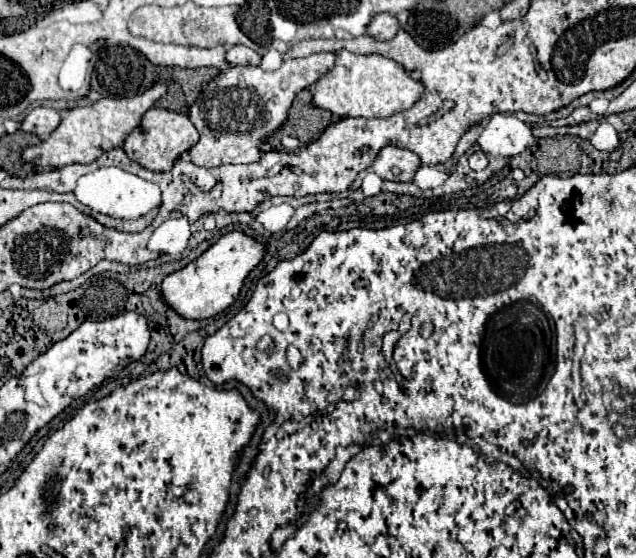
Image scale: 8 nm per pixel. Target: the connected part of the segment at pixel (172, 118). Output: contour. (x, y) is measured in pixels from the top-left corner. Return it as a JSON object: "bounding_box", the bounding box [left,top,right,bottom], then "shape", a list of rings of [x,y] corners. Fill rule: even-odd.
{"bounding_box":[122,108,200,172],"shape":[[[152,108],[142,118],[142,124],[126,138],[122,148],[130,156],[130,160],[138,162],[146,170],[168,172],[168,170],[172,170],[172,166],[180,158],[180,154],[190,150],[198,142],[198,138],[200,138],[198,130],[190,122],[188,114],[180,114],[180,112],[172,112],[172,110],[164,110],[164,108]]]}

